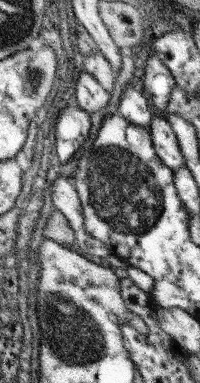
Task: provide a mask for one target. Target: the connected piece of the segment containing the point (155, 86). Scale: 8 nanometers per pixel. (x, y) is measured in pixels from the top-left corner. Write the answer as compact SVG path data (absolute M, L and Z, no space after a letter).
M155 54L147 59L143 91L150 97L151 104L163 114L168 102L171 102L173 89L176 87L173 73L162 64Z

